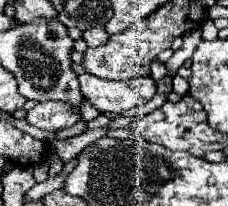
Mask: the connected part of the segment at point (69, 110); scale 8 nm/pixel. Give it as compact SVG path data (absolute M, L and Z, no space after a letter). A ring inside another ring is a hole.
M44 101L38 103L32 111L28 111L26 121L46 129L46 131L60 131L76 125L82 119L80 109L74 109L70 103L64 101Z

